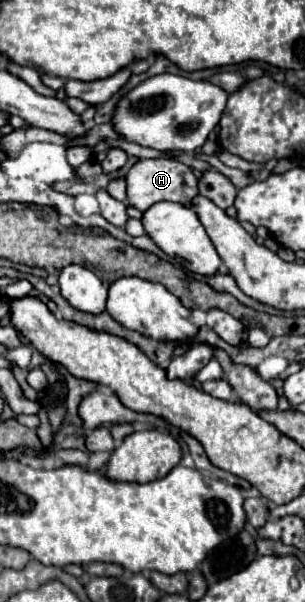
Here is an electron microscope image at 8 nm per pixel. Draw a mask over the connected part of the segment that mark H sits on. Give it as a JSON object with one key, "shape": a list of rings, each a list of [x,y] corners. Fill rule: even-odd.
{"shape":[[[141,159],[129,169],[125,181],[127,181],[127,205],[139,211],[147,211],[151,205],[159,201],[173,201],[189,207],[193,197],[199,195],[199,179],[195,177],[193,169],[173,159]]]}

